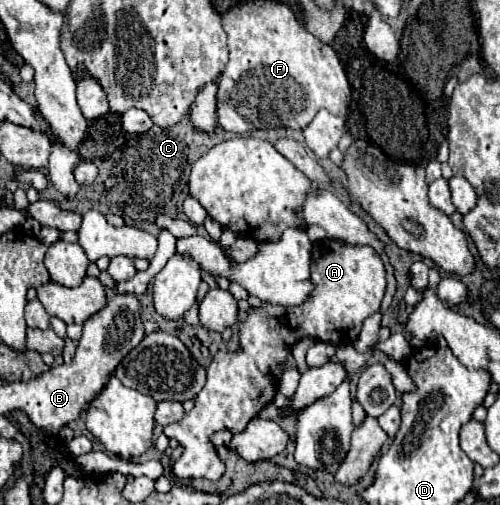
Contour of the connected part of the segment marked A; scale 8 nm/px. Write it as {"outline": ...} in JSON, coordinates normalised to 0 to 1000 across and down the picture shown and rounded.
{"outline":[[[660,471],[632,479],[620,539],[628,574],[612,598],[576,610],[528,598],[524,606],[492,618],[476,638],[484,693],[428,701],[428,713],[416,725],[416,752],[392,784],[380,820],[328,848],[328,859],[336,867],[352,867],[368,887],[364,911],[344,923],[352,947],[436,950],[448,939],[448,919],[432,903],[420,863],[448,848],[484,855],[496,836],[548,792],[556,772],[548,737],[572,717],[596,673],[624,669],[668,685],[708,681],[724,653],[724,638],[756,618],[772,574],[772,539],[744,487],[708,487]]]}

